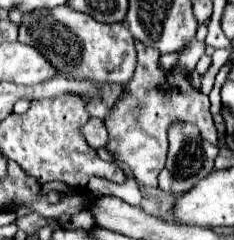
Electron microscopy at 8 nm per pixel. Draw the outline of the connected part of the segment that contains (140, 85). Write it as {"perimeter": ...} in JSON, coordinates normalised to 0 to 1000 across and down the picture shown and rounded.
{"perimeter":[[[581,171],[590,271],[564,338],[538,354],[538,396],[496,429],[470,479],[444,496],[470,596],[470,621],[496,646],[496,671],[530,671],[573,738],[624,779],[675,779],[675,729],[701,704],[709,638],[718,638],[718,538],[744,513],[829,513],[855,538],[863,579],[923,596],[923,529],[897,479],[889,396],[838,379],[803,321],[761,313],[752,296],[692,296],[675,279],[675,213],[650,196],[615,196]]]}

